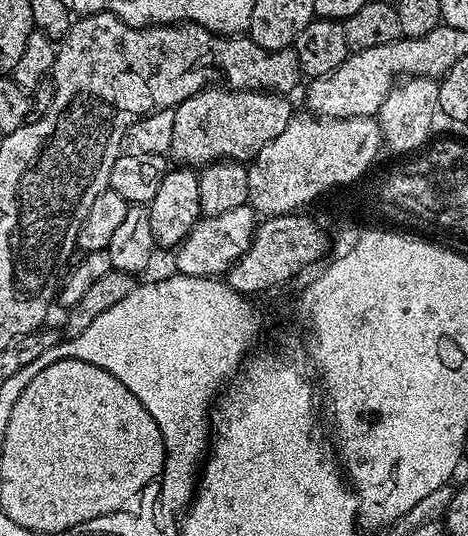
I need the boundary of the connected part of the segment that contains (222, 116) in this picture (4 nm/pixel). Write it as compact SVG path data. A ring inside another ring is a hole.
M225 86L201 88L192 98L180 102L174 109L176 130L172 130L171 157L175 156L182 166L205 166L216 160L236 160L249 162L254 156L284 131L292 115L292 109L285 95L276 92L235 92Z

